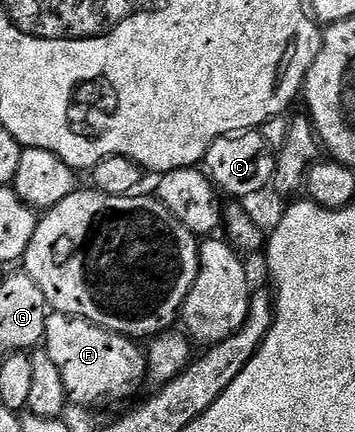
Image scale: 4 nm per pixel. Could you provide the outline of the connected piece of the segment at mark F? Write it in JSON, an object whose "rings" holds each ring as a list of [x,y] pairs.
{"rings":[[[53,313],[46,320],[43,345],[50,360],[58,364],[66,383],[68,401],[75,406],[96,406],[100,401],[120,402],[128,398],[149,377],[148,354],[139,341],[112,330],[104,330],[84,318]]]}

